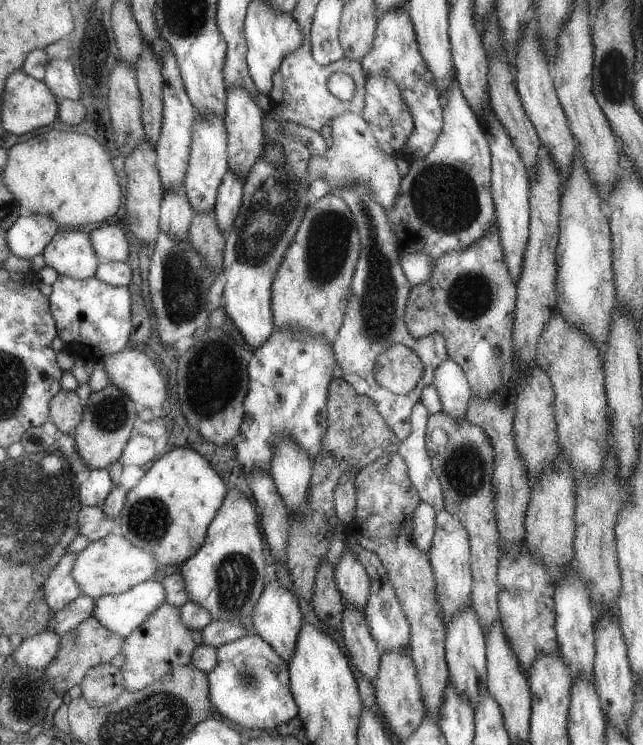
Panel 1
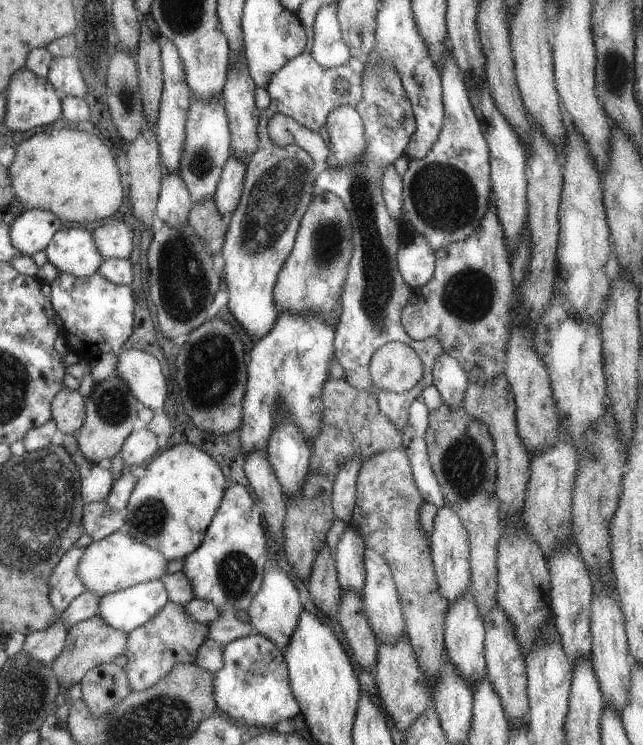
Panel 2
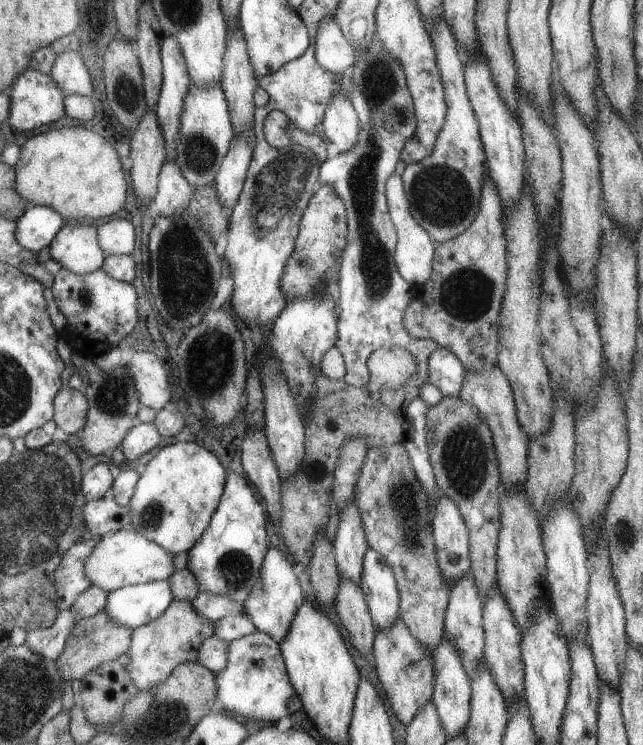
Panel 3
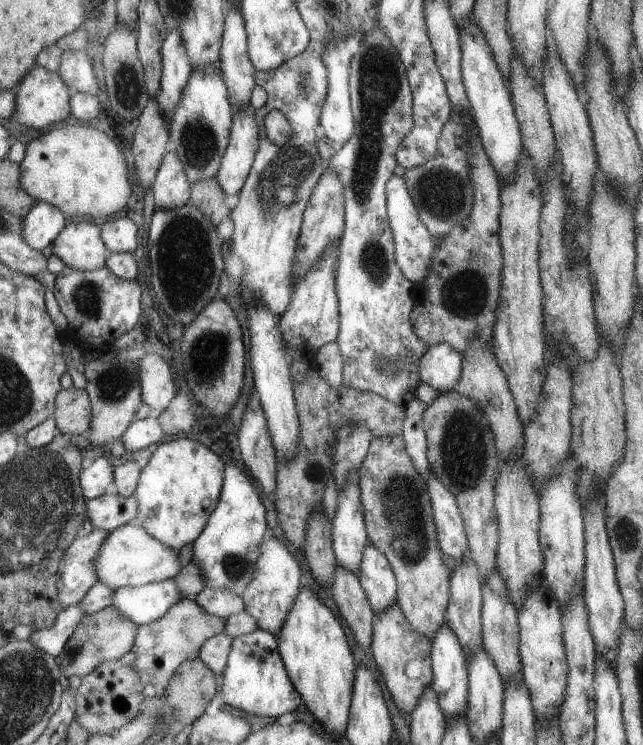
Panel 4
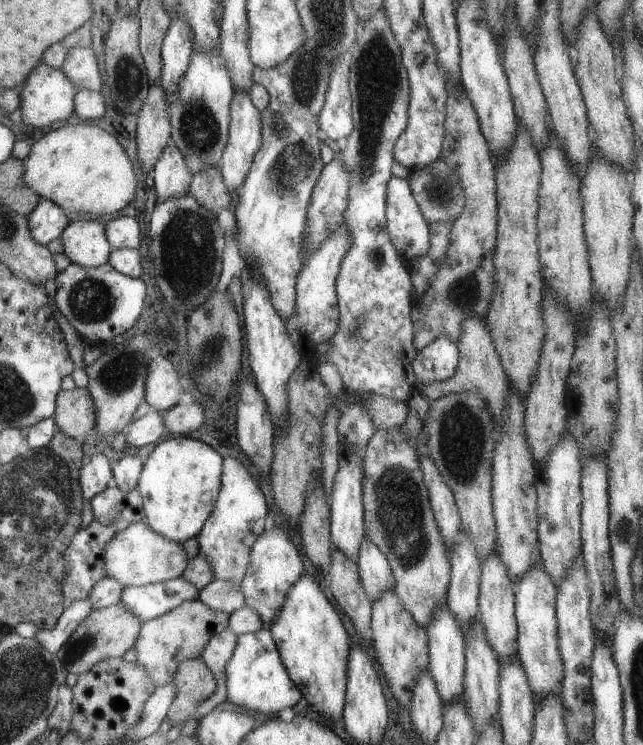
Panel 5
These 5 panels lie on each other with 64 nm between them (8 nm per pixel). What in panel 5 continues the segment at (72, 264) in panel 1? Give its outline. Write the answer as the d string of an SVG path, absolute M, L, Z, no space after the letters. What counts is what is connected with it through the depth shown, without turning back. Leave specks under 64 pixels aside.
M101 220L71 222L63 228L59 238L63 242L63 254L71 260L71 264L91 270L109 262L111 244L107 240L105 224Z

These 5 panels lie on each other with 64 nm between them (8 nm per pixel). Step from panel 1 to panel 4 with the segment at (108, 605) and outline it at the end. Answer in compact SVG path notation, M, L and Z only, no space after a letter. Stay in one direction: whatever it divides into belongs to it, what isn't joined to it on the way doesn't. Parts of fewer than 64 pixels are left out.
M163 580L145 586L127 586L113 592L111 606L137 626L151 624L159 620L173 604L183 598L175 580Z

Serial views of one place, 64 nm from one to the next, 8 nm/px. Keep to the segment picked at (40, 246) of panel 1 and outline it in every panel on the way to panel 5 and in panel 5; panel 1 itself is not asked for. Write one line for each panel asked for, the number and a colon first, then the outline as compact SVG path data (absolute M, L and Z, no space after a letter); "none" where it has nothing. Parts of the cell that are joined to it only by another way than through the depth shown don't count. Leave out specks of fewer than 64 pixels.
2: M23 210L19 218L13 220L9 238L21 256L29 256L45 250L51 236L59 232L65 224L53 214L43 210Z
3: M29 206L15 224L15 238L19 246L35 254L51 244L55 234L65 226L65 218L61 218L53 208Z
4: M35 202L31 212L21 220L21 236L33 250L53 244L55 236L67 226L67 216L51 204Z
5: M41 200L35 206L35 210L27 216L27 220L31 238L41 246L47 246L51 240L59 238L63 228L69 224L67 212L51 200Z

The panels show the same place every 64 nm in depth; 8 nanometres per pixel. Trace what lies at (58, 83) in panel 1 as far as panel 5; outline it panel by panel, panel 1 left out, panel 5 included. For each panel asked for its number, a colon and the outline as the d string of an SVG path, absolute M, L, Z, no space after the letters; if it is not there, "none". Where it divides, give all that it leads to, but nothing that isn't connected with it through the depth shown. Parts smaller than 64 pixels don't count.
2: M65 56L65 58L53 58L49 64L49 72L45 76L57 92L63 92L65 96L81 98L85 94L85 78L79 68L79 62L75 56Z
3: M77 52L59 54L55 58L55 62L53 62L53 68L51 68L49 76L69 96L85 96L85 98L89 98L91 92L93 92L91 74L89 74L83 58Z
4: M63 52L57 74L73 92L95 96L99 92L99 82L91 64L91 58L85 52Z
5: M71 48L61 64L61 70L73 86L91 92L105 92L105 82L101 80L103 72L91 48Z

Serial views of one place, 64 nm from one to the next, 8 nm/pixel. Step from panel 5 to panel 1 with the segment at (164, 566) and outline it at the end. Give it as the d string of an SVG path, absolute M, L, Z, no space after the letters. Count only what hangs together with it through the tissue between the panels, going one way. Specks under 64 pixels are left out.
M109 532L105 538L91 542L85 550L77 554L77 560L71 570L71 578L79 584L81 596L89 596L93 600L99 600L101 596L115 596L123 594L131 588L135 588L141 582L147 582L155 572L159 570L157 558L135 548L129 540L123 536L115 536Z

